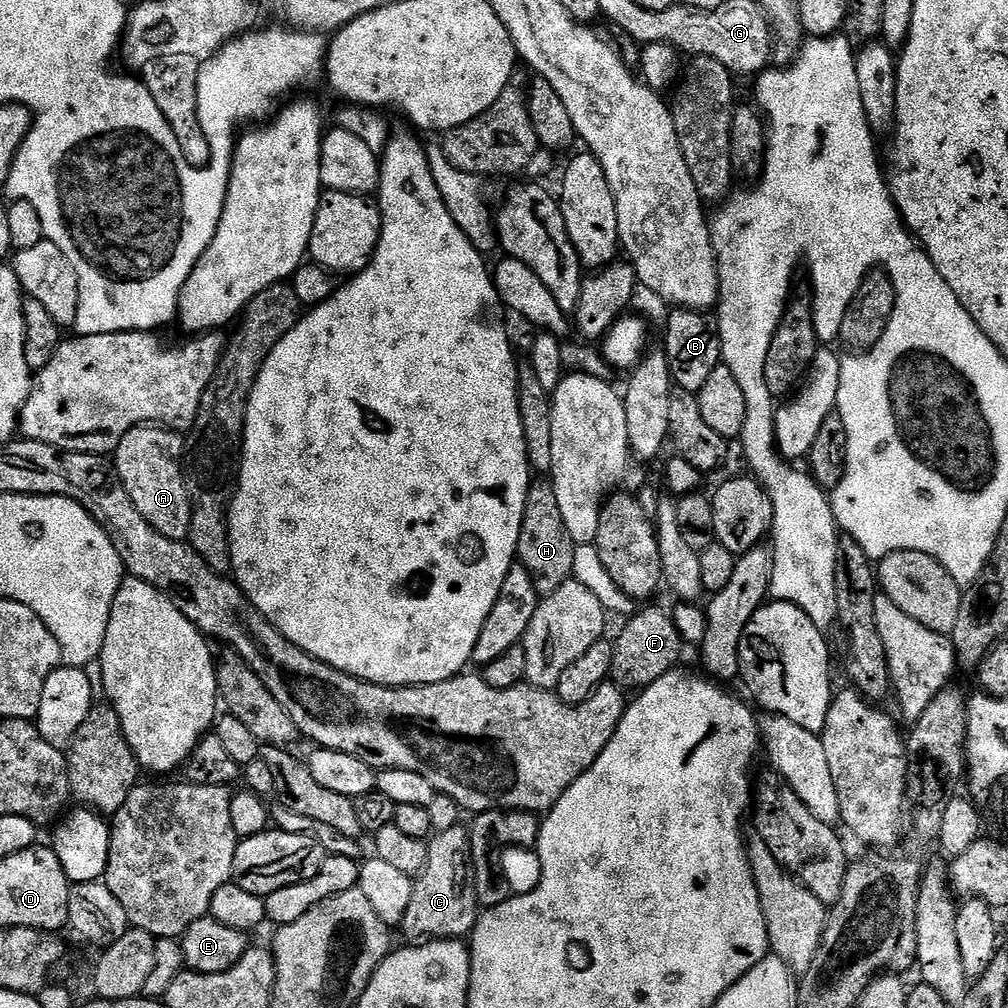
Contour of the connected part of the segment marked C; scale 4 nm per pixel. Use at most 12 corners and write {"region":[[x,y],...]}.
{"region":[[467,827],[436,832],[401,931],[463,939],[480,917]]}

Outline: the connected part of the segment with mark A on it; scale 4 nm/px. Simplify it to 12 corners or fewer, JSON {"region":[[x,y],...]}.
{"region":[[163,426],[129,430],[114,453],[138,514],[187,541],[186,440]]}

